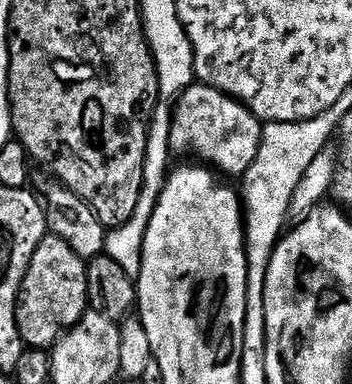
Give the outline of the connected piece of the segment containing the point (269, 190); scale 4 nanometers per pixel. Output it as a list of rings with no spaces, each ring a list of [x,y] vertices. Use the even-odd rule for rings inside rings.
[[[328,117],[309,118],[306,122],[266,122],[260,135],[257,155],[243,175],[243,202],[255,202],[259,196],[292,196],[315,156],[327,146]]]

